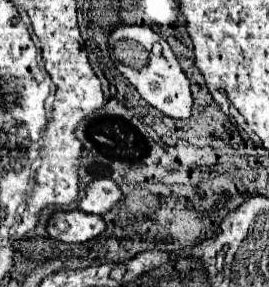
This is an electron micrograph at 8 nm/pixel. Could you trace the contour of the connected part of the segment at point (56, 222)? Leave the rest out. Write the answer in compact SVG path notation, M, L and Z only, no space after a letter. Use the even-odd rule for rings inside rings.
M58 211L48 221L50 237L64 243L86 243L104 233L106 223L102 217L84 211Z

